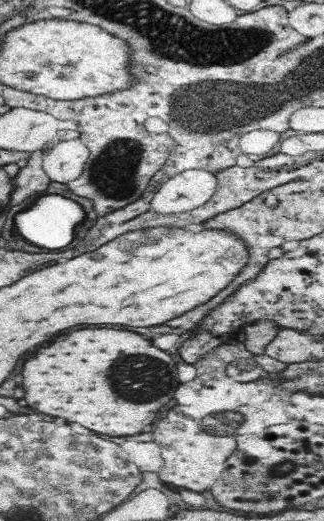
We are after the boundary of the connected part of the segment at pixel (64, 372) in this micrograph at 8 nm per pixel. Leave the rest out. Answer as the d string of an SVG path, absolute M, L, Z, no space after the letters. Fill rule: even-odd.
M79 329L79 331L73 331L73 333L67 333L65 339L61 341L53 341L49 347L43 347L39 353L35 353L29 361L25 361L23 365L23 385L25 385L25 399L27 403L41 411L41 413L47 413L47 415L53 415L53 417L63 417L71 423L79 423L91 431L99 431L111 435L113 437L123 437L126 435L135 435L143 431L145 425L153 423L155 421L155 415L161 407L165 407L169 401L173 401L173 393L179 385L179 378L175 373L177 363L181 363L181 357L179 353L175 354L172 351L163 351L163 349L157 349L149 339L143 339L139 333L133 333L133 331L119 331L119 329Z

